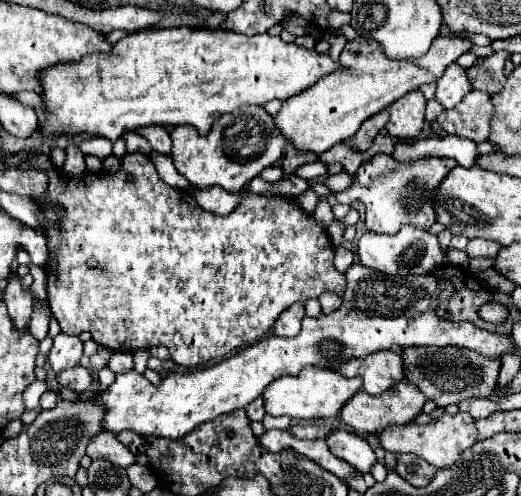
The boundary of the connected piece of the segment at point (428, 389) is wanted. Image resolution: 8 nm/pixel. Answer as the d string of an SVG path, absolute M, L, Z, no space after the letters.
M418 346L418 348L404 348L402 350L404 372L410 382L420 386L428 400L434 400L438 406L460 404L468 398L488 398L498 384L500 374L500 360L486 358L474 350L466 348L438 348L438 346Z

